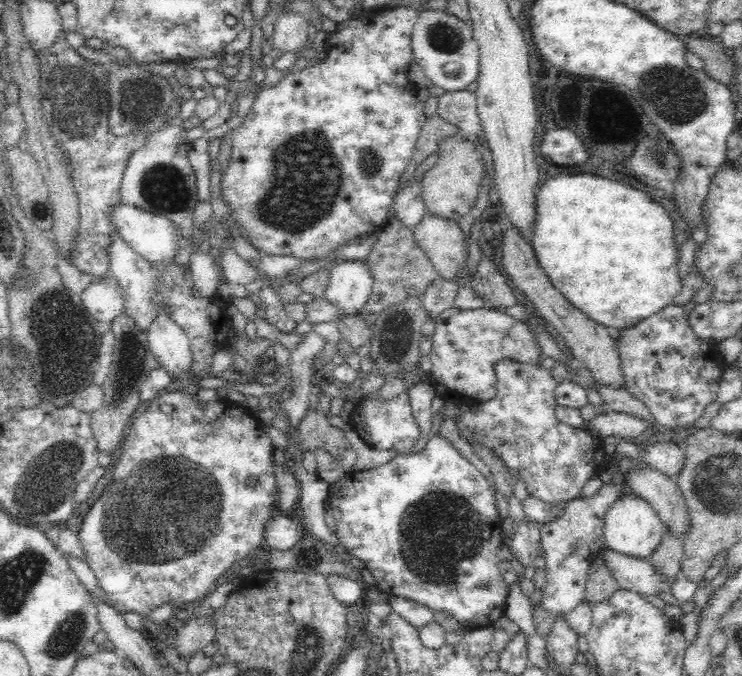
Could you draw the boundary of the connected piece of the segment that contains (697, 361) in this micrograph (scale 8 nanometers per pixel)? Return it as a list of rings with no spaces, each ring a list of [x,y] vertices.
[[[669,304],[632,326],[618,328],[614,339],[623,373],[622,388],[648,408],[661,430],[681,429],[699,419],[706,407],[718,400],[726,366],[717,344],[704,354],[684,305]]]

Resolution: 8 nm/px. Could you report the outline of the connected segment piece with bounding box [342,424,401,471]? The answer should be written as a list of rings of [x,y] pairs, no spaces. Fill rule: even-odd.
[[[347,424],[342,436],[351,444],[351,448],[356,452],[356,462],[352,466],[353,471],[363,471],[376,468],[390,462],[398,454],[394,450],[379,450],[370,447],[360,436]]]

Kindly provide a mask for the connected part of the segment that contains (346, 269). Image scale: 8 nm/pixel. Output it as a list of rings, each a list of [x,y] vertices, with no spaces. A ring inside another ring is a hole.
[[[340,260],[330,267],[326,300],[337,304],[343,316],[354,315],[368,302],[373,282],[365,260]]]

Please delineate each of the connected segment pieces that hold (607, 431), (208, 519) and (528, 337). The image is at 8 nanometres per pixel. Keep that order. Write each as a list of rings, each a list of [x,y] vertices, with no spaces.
[[[608,410],[606,413],[597,414],[592,420],[585,422],[581,428],[602,440],[611,435],[635,439],[648,428],[648,425],[628,413]]]
[[[183,390],[164,391],[143,405],[138,411],[137,417],[126,428],[122,454],[120,454],[120,459],[114,466],[110,486],[106,486],[104,494],[90,508],[90,512],[86,514],[86,518],[82,522],[82,528],[77,532],[77,535],[83,549],[82,557],[94,571],[97,583],[101,586],[101,590],[108,595],[111,605],[119,613],[138,612],[146,619],[155,608],[158,608],[164,602],[169,602],[176,610],[182,607],[187,608],[200,596],[208,595],[208,592],[222,580],[223,574],[232,564],[239,560],[244,561],[244,558],[250,552],[257,552],[263,539],[264,526],[275,514],[279,494],[278,488],[276,488],[275,465],[272,461],[275,448],[267,434],[267,424],[246,406],[238,405],[227,398],[209,401],[204,405],[196,393],[187,394]]]
[[[454,306],[440,312],[432,340],[428,354],[432,363],[430,383],[442,399],[465,406],[495,398],[497,379],[493,366],[500,360],[537,364],[542,359],[526,323],[488,306],[472,310]]]

